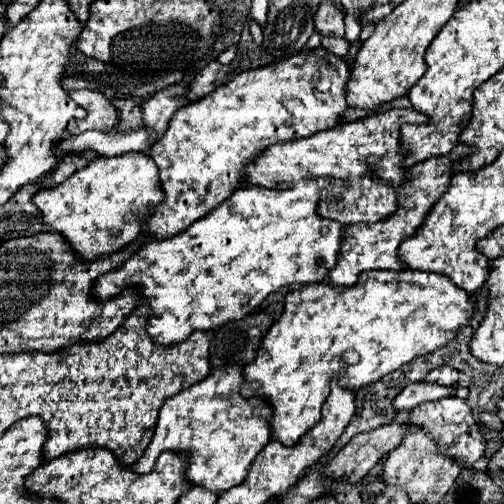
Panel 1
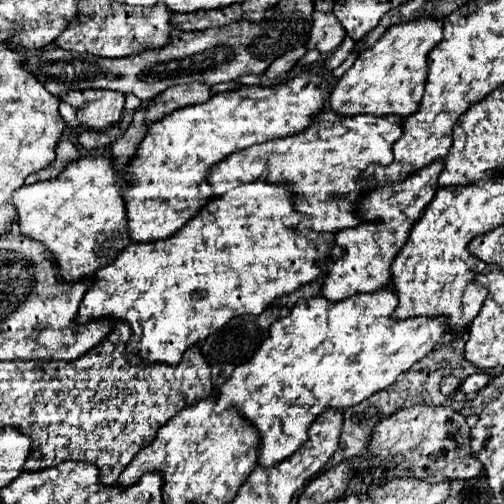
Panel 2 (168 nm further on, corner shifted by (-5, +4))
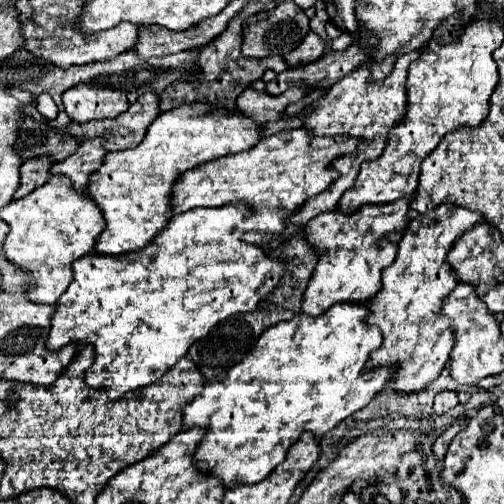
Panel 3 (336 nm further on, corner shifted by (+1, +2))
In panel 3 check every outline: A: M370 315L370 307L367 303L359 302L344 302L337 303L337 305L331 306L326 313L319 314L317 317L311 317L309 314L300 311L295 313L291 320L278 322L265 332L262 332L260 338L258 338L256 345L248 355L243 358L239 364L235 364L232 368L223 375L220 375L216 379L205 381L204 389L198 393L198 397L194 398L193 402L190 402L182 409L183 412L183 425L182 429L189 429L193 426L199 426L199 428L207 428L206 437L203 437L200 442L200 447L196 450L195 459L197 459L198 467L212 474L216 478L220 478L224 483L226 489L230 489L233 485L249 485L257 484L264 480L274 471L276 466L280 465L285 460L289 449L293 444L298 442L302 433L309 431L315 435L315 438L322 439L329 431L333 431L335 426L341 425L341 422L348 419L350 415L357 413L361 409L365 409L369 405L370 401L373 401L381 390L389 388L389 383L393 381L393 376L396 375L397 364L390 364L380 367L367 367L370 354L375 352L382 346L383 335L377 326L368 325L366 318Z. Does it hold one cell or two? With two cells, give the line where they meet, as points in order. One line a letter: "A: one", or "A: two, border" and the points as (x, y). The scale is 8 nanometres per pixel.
A: one

